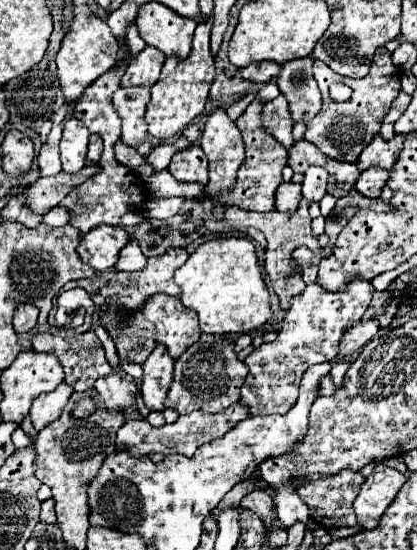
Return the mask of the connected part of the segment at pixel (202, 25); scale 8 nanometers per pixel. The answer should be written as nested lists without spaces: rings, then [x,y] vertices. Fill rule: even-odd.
[[[213,18],[199,22],[199,26],[193,34],[193,50],[191,50],[189,58],[185,58],[185,60],[167,58],[165,60],[159,82],[155,82],[151,86],[151,100],[147,104],[147,114],[145,114],[151,136],[155,136],[159,140],[169,140],[169,138],[181,134],[193,122],[193,118],[203,112],[211,82],[215,78],[213,54],[209,50],[211,26],[213,26]]]

